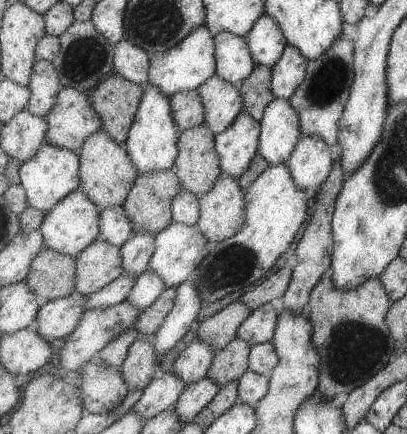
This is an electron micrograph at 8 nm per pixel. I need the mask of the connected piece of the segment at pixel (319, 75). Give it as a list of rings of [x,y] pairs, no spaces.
[[[340,36],[322,57],[309,61],[307,79],[299,85],[295,95],[290,99],[299,111],[304,136],[314,134],[324,138],[331,146],[337,147],[341,132],[339,123],[343,119],[354,82],[355,41]]]

